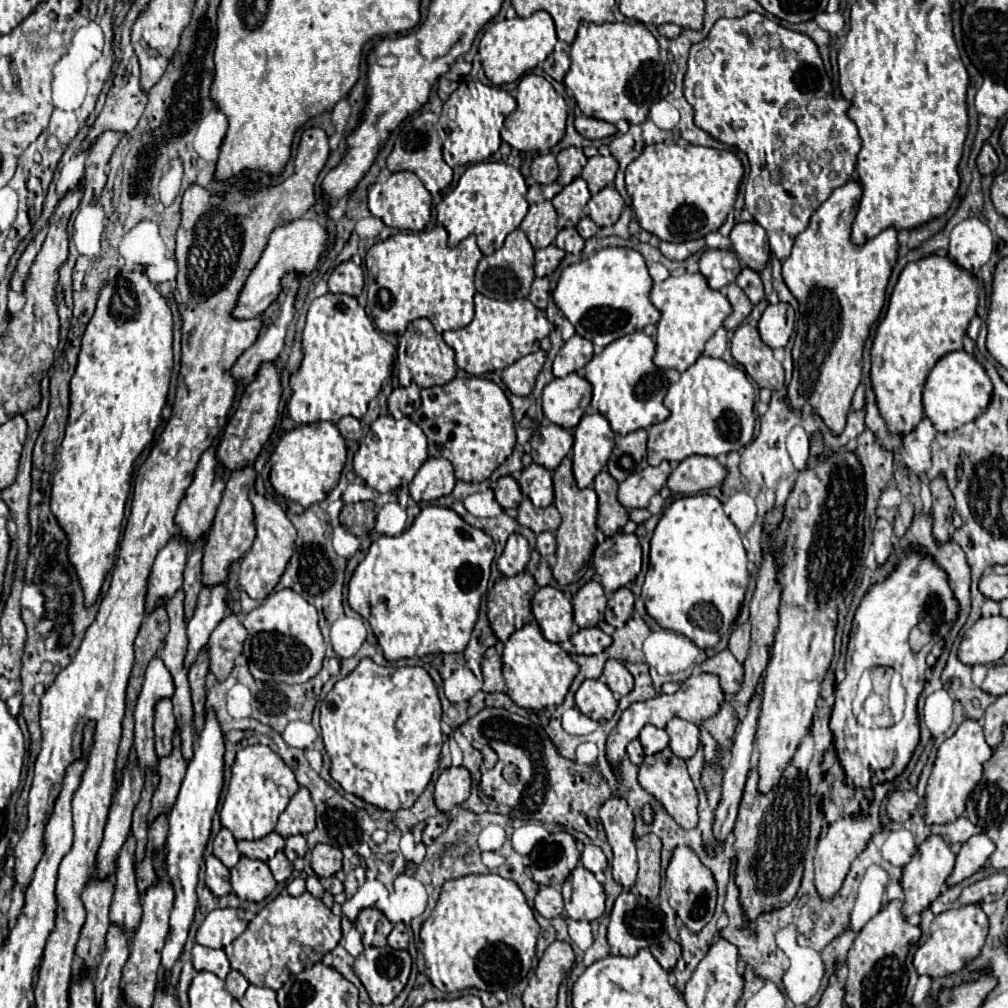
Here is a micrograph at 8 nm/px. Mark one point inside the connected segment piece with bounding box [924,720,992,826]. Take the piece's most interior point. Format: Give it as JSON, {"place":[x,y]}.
{"place":[958,768]}

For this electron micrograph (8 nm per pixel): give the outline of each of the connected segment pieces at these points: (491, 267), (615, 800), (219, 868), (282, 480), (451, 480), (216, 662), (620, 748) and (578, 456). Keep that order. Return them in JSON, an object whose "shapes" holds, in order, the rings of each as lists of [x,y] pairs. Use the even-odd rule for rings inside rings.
{"shapes":[[[[514,230],[506,236],[506,242],[500,250],[490,256],[484,256],[476,270],[476,290],[494,300],[516,300],[530,294],[534,280],[534,248],[530,246],[522,230]]],[[[610,796],[600,808],[600,820],[614,850],[612,874],[626,890],[634,886],[638,874],[636,846],[634,846],[634,814],[628,802],[620,796]]],[[[216,856],[206,858],[206,886],[210,888],[210,892],[216,898],[226,896],[226,894],[232,892],[230,870]]],[[[314,422],[286,432],[270,456],[270,482],[274,490],[304,508],[322,502],[336,486],[346,462],[346,442],[332,422]]],[[[428,458],[410,484],[410,496],[416,502],[432,502],[448,496],[456,484],[454,468],[444,458]]],[[[226,616],[210,636],[210,672],[218,682],[224,682],[234,668],[234,658],[240,656],[242,644],[246,640],[246,628],[238,616]]],[[[692,674],[686,682],[682,682],[682,686],[680,686],[680,690],[678,690],[676,694],[670,694],[670,696],[668,696],[668,694],[658,694],[656,698],[630,704],[630,706],[624,710],[624,714],[620,716],[616,728],[610,732],[608,740],[606,740],[606,758],[608,758],[608,764],[616,770],[618,778],[620,778],[620,770],[618,770],[618,768],[620,768],[622,758],[626,756],[626,746],[628,746],[628,742],[632,742],[634,738],[638,738],[640,730],[642,730],[646,724],[652,724],[652,726],[656,726],[656,728],[664,728],[670,718],[678,716],[678,718],[682,718],[682,720],[688,720],[688,722],[700,726],[706,718],[710,718],[710,716],[714,716],[714,714],[718,712],[722,700],[724,700],[724,692],[722,692],[722,688],[720,688],[716,676],[712,676],[712,674]]],[[[584,414],[580,424],[574,428],[574,446],[572,446],[572,474],[580,488],[590,488],[594,478],[608,462],[608,456],[614,448],[614,432],[610,430],[608,420],[602,414]]]]}

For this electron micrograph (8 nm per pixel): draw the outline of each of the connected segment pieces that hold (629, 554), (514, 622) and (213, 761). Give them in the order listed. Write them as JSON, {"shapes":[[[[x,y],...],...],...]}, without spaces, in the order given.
{"shapes":[[[[618,532],[606,538],[596,546],[592,564],[606,592],[616,592],[632,582],[642,566],[642,548],[636,534]]],[[[522,572],[514,578],[500,578],[488,592],[488,620],[500,642],[506,642],[520,624],[520,616],[516,616],[514,608],[524,608],[524,624],[534,620],[530,600],[536,588],[534,578],[528,572]]],[[[208,712],[204,730],[200,732],[200,748],[194,752],[194,758],[188,764],[188,772],[184,776],[178,800],[168,814],[170,832],[166,840],[166,852],[168,852],[166,870],[168,870],[168,878],[172,880],[172,888],[176,888],[176,900],[174,900],[174,908],[170,914],[170,934],[162,950],[162,970],[166,974],[166,982],[170,982],[170,970],[178,962],[184,950],[188,930],[194,920],[198,872],[200,872],[200,862],[202,862],[208,838],[210,838],[212,816],[216,814],[216,808],[218,808],[222,776],[224,776],[222,770],[224,770],[224,736],[222,736],[220,724],[216,722],[214,712]]]]}

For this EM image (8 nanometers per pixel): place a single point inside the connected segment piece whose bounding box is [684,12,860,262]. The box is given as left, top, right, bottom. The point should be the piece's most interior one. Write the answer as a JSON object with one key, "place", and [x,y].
{"place":[755,85]}

